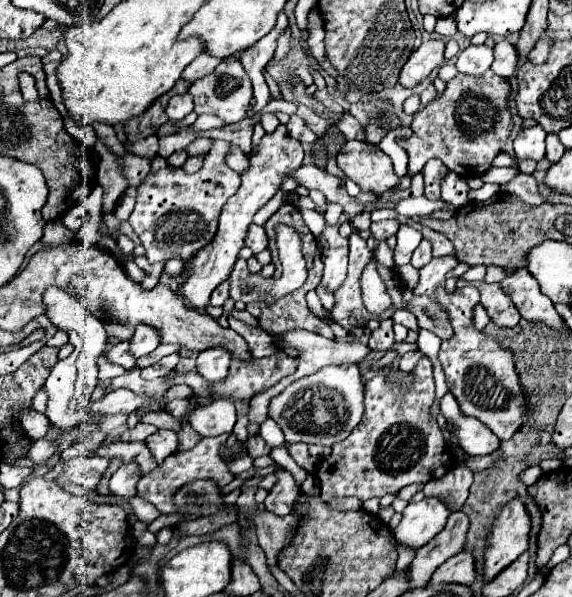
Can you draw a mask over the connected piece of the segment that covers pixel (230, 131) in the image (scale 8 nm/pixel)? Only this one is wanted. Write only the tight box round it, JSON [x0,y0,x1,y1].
[210,119,252,155]

